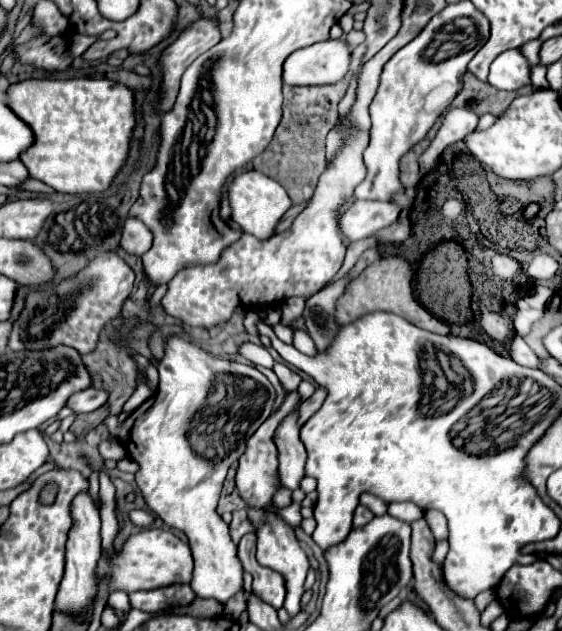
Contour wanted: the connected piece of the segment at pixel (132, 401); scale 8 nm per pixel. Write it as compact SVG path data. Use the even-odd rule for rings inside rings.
M140 370L140 380L138 380L138 386L134 388L134 392L128 396L128 400L124 402L124 412L126 414L130 414L130 412L134 412L146 398L150 398L152 396L152 388L146 384L146 374Z

